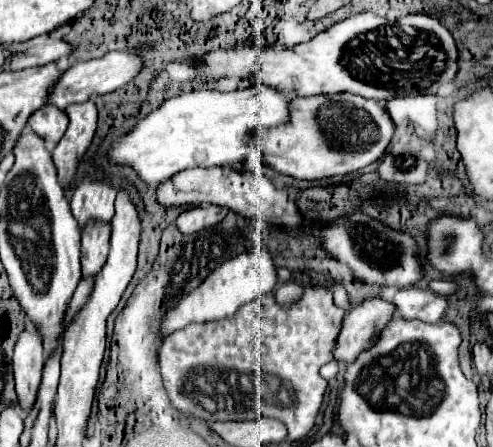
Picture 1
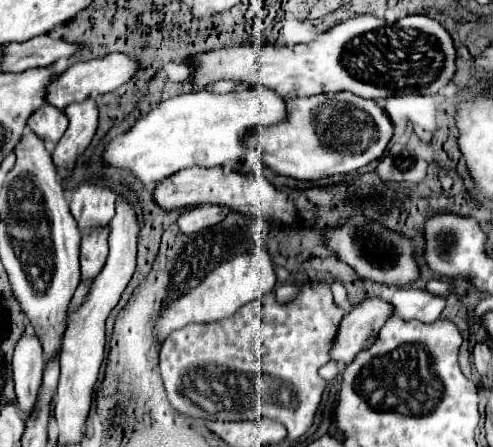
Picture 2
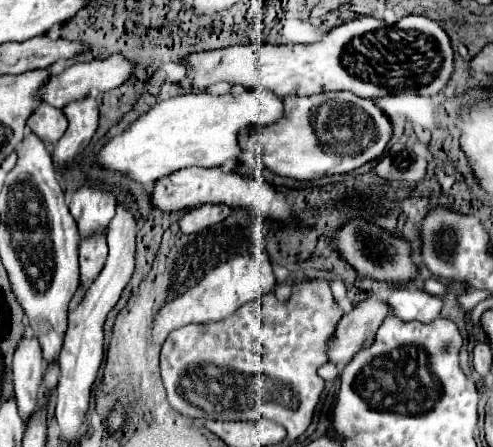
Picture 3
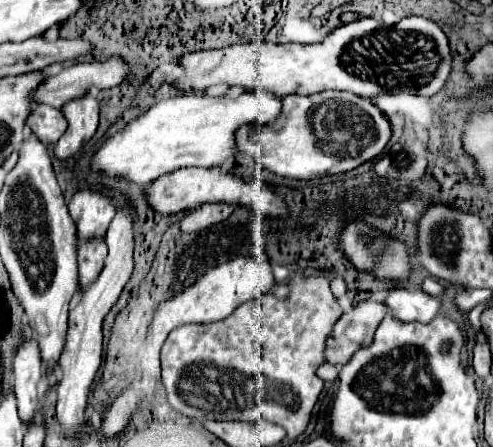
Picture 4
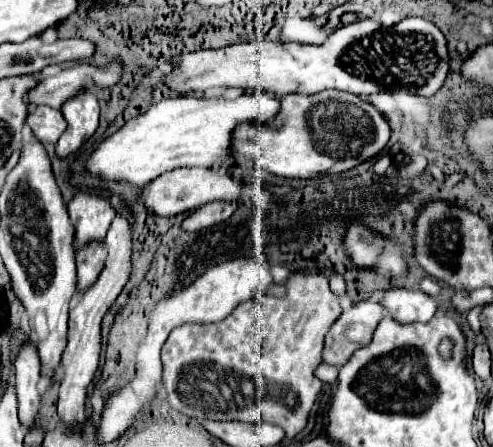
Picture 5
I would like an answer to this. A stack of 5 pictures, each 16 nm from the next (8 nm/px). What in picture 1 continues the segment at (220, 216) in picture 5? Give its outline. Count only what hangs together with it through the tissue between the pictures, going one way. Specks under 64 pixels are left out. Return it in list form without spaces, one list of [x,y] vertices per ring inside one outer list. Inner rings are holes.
[[[202,204],[196,208],[190,208],[186,212],[182,212],[176,220],[176,226],[180,232],[184,234],[194,234],[198,230],[216,226],[220,220],[224,220],[224,216],[228,214],[228,208],[220,208],[220,206],[210,206],[210,204]]]

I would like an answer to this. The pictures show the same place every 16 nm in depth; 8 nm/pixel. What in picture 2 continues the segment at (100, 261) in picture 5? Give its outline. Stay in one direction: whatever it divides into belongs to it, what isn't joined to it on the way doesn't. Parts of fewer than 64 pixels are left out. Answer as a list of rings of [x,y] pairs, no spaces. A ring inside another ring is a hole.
[[[108,228],[94,230],[82,238],[82,244],[80,244],[82,282],[94,280],[96,274],[100,274],[100,270],[104,268],[106,256],[108,256]]]

